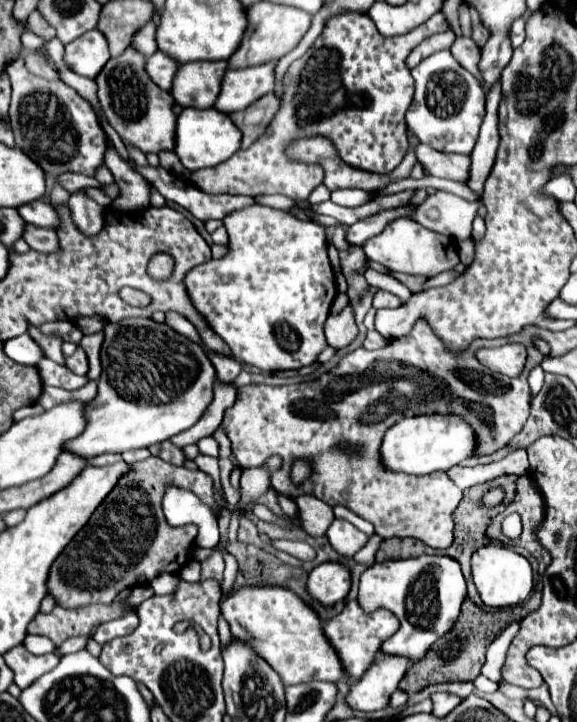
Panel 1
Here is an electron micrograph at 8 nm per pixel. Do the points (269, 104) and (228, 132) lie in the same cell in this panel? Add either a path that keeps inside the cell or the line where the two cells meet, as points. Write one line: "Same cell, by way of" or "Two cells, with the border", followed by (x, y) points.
Two cells, with the border (229, 114), (231, 120), (239, 127), (239, 130), (242, 132), (242, 149)

